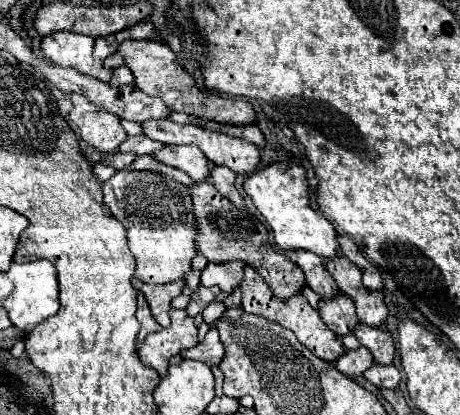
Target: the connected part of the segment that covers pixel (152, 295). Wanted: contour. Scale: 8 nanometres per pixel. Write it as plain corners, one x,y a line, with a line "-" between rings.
135,281
133,285
135,285
137,291
141,291
145,295
157,323
161,327
167,327
169,325
169,315
167,313
169,313
169,307
171,307
171,299
181,293
183,281
173,281
169,285
145,285
145,283

